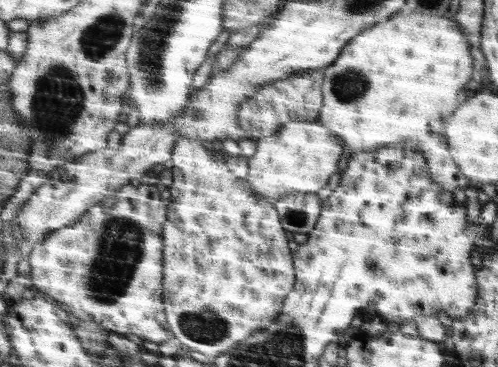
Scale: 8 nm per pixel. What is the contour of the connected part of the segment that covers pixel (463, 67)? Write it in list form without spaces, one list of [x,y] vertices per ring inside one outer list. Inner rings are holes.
[[[427,8],[400,12],[404,14],[392,16],[355,36],[340,52],[341,56],[323,70],[324,104],[317,121],[334,130],[338,140],[346,140],[344,147],[350,154],[375,151],[396,143],[404,145],[406,138],[418,134],[418,128],[422,130],[422,126],[428,126],[430,120],[448,118],[457,110],[460,90],[472,80],[474,62],[470,56],[470,42],[456,16],[449,10],[439,13]]]

